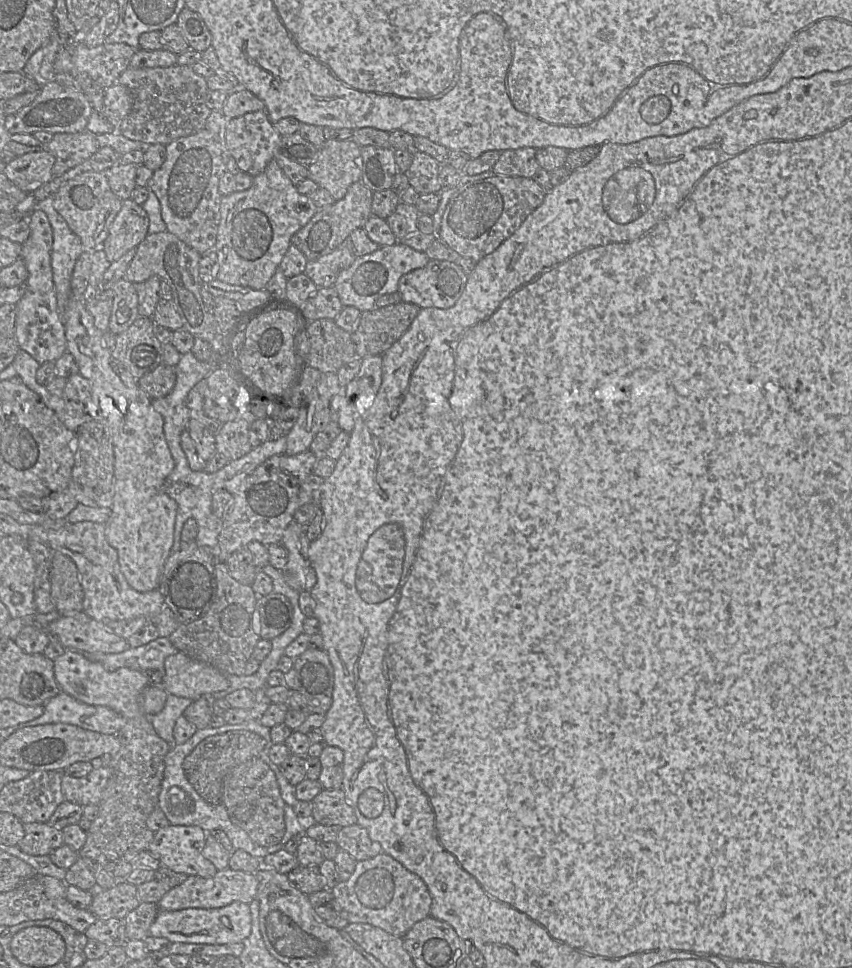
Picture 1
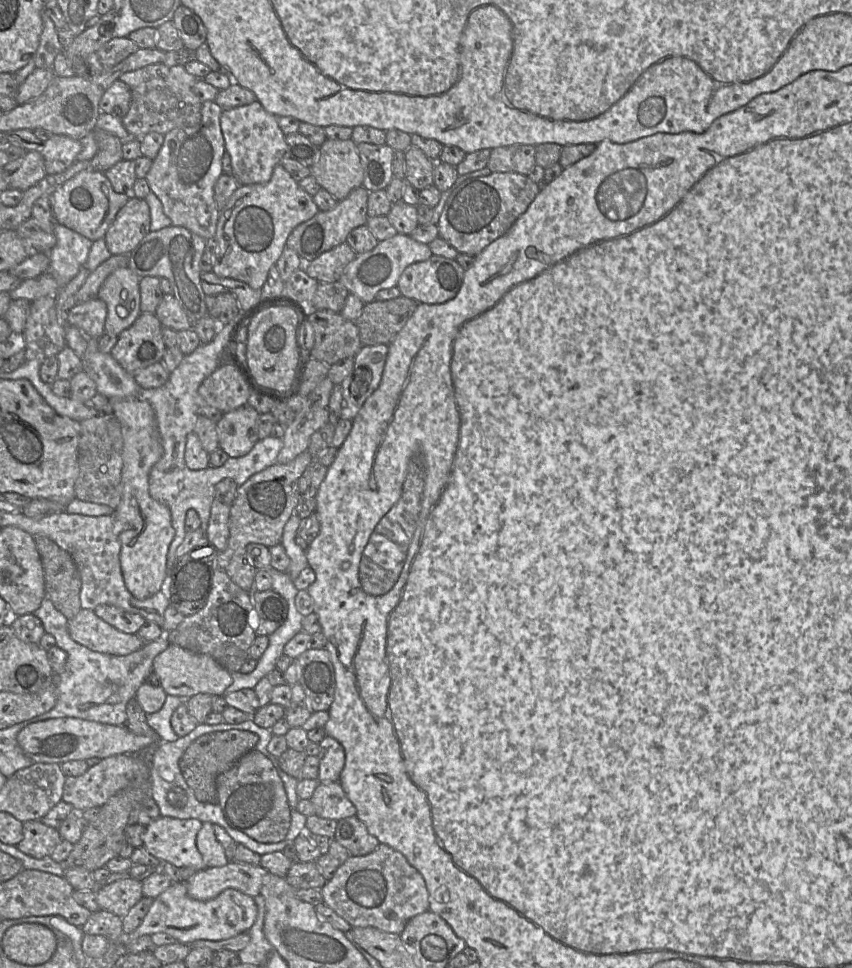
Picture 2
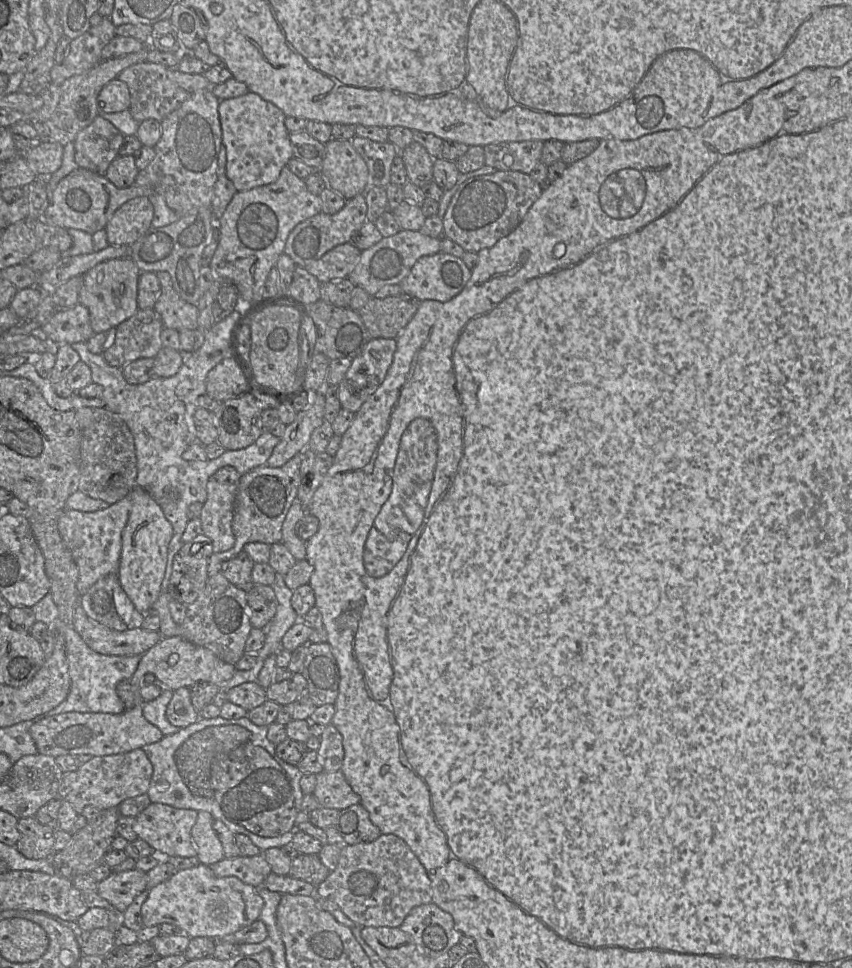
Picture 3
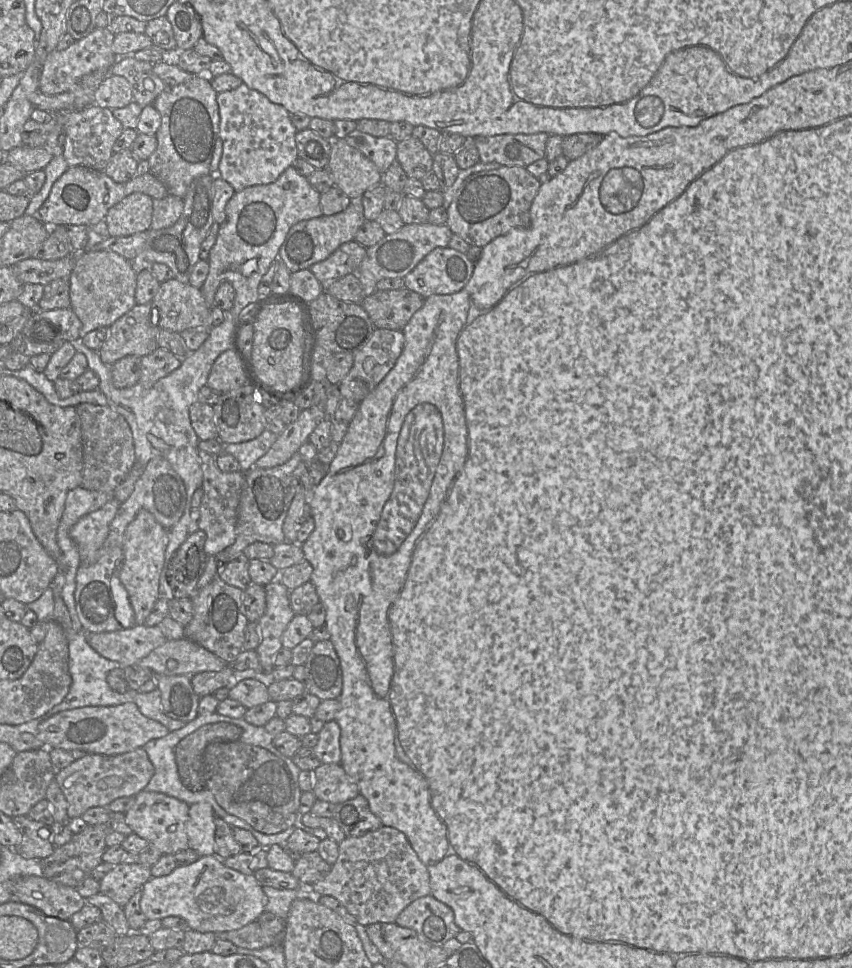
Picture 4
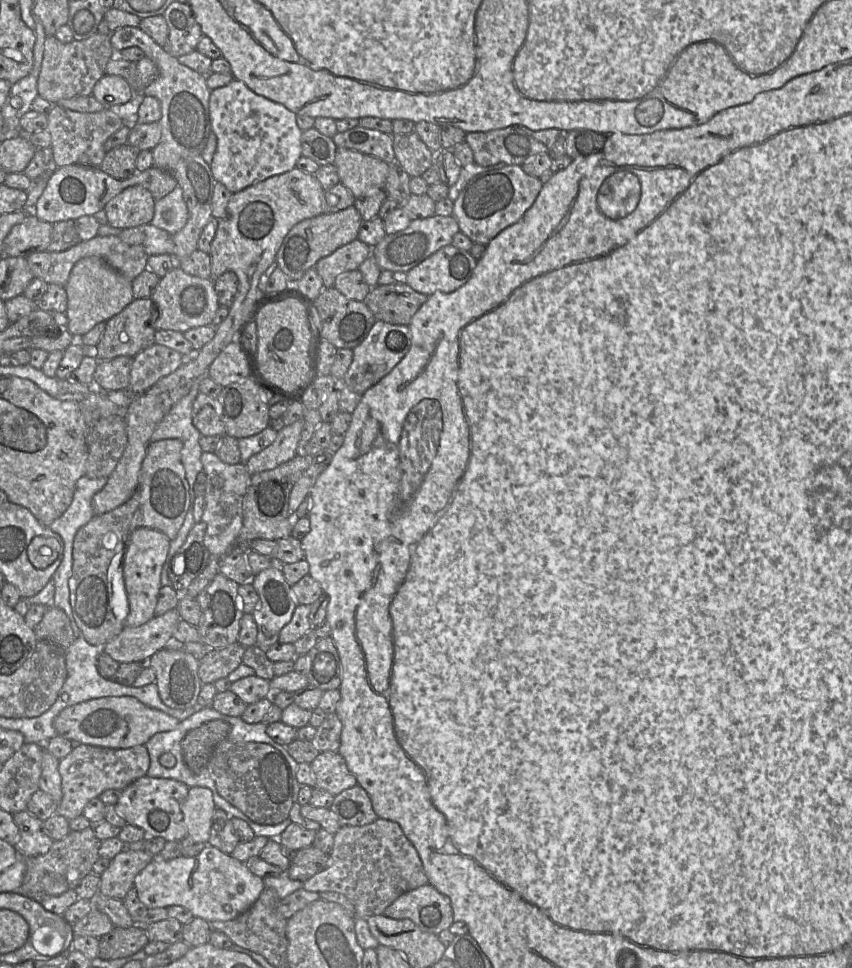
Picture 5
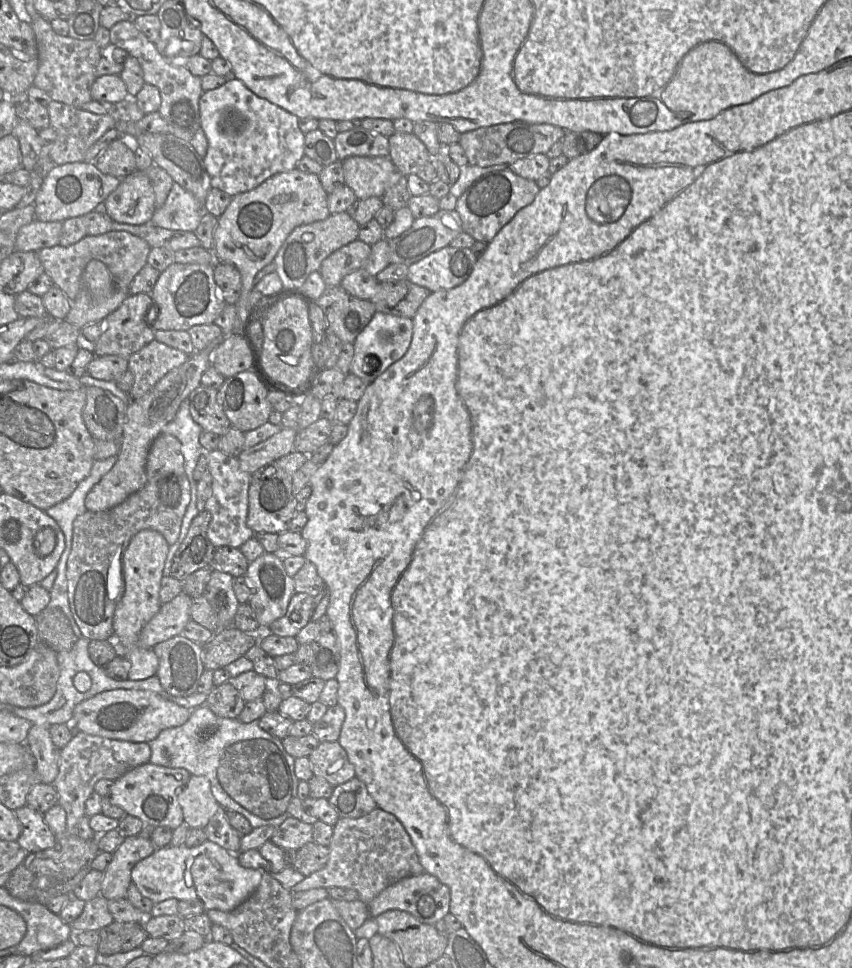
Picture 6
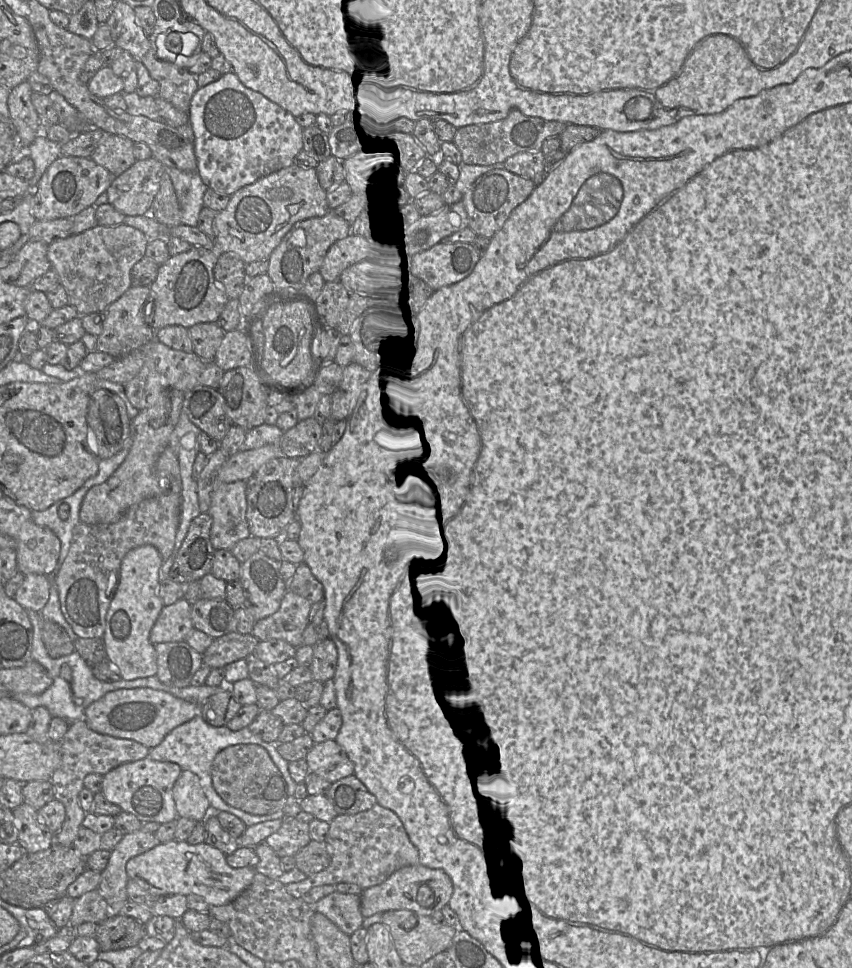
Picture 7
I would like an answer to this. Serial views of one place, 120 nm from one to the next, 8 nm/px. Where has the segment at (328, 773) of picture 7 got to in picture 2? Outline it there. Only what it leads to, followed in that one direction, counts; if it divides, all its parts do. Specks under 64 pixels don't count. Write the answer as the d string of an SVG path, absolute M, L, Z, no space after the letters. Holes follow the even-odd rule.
M321 782L310 798L315 815L339 821L356 815L356 807L348 798L340 782Z

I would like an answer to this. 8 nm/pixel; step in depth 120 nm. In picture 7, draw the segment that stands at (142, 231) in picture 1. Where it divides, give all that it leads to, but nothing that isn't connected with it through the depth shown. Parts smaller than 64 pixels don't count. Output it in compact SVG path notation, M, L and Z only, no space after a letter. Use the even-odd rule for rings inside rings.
M154 157L136 160L106 190L108 203L125 216L144 215L159 190L164 165Z

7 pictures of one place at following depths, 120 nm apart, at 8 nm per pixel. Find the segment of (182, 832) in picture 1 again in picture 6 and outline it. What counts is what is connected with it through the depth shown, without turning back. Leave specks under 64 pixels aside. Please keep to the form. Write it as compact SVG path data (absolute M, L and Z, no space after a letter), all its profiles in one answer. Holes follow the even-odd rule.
M148 762L115 780L109 798L127 814L139 818L146 826L165 826L174 830L184 823L178 796L190 777L191 774L184 768L169 768Z

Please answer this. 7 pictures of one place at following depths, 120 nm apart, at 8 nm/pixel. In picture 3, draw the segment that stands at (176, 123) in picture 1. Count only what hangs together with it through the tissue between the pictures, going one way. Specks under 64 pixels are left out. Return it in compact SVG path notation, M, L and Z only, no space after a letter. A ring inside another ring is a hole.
M141 62L133 64L119 73L117 78L128 85L130 91L129 110L137 122L141 123L147 119L161 122L189 97L190 93L168 77L169 69L163 64Z

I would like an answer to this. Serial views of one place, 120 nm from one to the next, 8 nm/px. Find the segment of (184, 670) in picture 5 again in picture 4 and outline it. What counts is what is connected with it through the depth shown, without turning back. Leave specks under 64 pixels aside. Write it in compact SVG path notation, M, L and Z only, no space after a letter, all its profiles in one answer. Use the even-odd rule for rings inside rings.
M155 674L154 680L167 716L188 723L199 715L200 697L194 692L192 676Z

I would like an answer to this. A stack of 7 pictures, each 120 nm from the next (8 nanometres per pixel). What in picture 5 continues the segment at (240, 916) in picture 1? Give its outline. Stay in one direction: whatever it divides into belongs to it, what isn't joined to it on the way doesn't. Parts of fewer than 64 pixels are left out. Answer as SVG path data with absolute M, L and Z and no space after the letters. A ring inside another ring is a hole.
M206 845L194 857L154 858L135 877L134 887L148 909L179 905L190 910L194 917L212 922L232 920L247 911L257 901L265 885L263 878L250 872L245 863Z

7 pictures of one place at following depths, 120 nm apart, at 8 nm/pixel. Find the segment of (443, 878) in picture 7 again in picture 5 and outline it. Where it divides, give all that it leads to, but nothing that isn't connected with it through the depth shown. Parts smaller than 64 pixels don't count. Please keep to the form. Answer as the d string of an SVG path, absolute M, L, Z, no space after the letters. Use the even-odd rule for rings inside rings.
M429 883L399 896L386 908L384 915L409 919L421 930L437 936L454 922L450 898Z

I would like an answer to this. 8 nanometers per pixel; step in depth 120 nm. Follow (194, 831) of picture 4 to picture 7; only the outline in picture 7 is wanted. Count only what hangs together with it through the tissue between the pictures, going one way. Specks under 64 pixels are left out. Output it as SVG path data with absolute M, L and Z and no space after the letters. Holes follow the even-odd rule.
M183 770L173 786L173 798L178 817L196 822L205 822L211 811L199 777L191 771Z

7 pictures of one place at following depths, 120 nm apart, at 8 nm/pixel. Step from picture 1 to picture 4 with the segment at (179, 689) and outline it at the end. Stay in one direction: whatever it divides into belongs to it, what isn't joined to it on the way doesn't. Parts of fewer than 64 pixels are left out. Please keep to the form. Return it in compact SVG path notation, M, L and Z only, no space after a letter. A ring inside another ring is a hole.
M182 638L167 640L137 665L159 675L193 676L200 672L220 671L228 664L196 642Z

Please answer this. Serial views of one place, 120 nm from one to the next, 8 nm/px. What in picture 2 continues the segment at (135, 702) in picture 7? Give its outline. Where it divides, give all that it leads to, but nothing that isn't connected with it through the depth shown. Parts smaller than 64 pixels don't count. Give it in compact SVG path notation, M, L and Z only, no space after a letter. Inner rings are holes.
M74 717L51 718L24 727L17 735L23 752L33 761L61 764L71 760L107 758L119 754L138 754L140 750L156 745L157 739L136 735L125 725L110 725Z

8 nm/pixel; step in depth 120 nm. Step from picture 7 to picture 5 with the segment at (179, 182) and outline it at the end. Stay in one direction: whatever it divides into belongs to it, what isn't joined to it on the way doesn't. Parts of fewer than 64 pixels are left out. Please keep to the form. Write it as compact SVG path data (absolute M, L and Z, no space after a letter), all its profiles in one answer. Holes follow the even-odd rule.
M179 186L165 197L155 201L155 212L150 222L151 225L173 235L185 226L187 220L188 209Z

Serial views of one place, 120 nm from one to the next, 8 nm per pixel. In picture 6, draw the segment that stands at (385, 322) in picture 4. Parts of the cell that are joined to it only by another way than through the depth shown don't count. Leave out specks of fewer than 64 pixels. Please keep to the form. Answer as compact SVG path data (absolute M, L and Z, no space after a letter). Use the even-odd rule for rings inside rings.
M408 278L379 282L370 299L377 311L413 318L430 291Z

